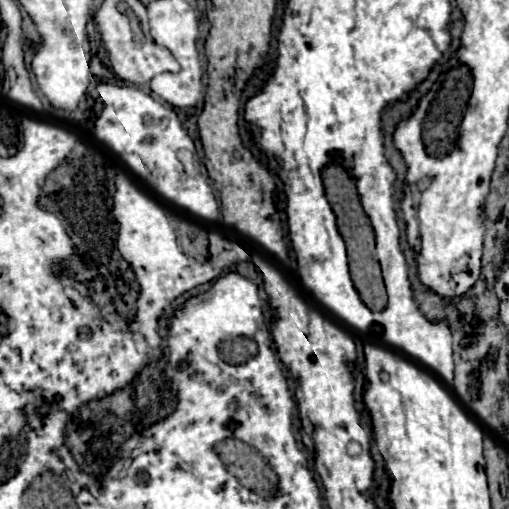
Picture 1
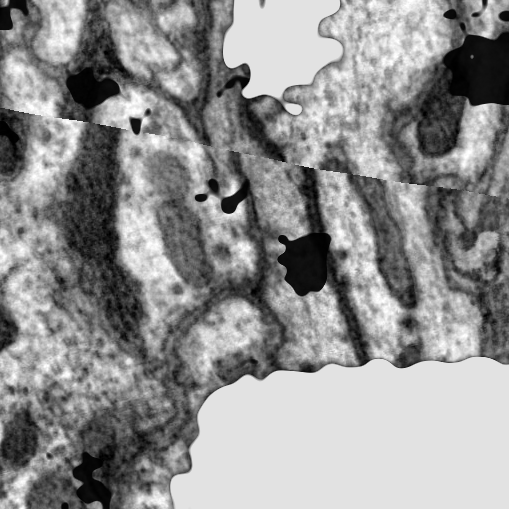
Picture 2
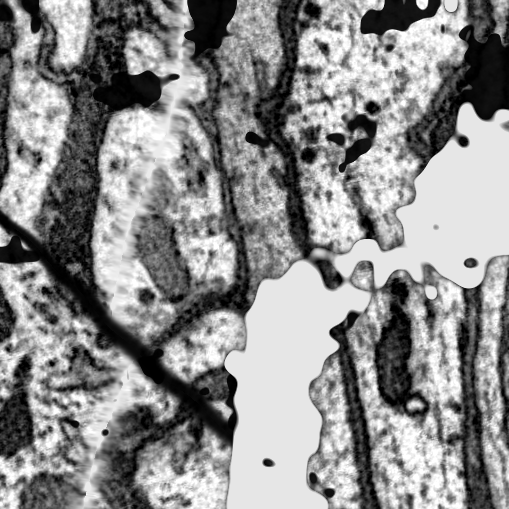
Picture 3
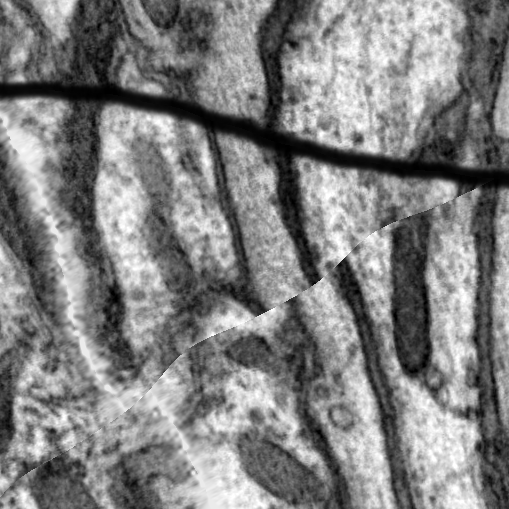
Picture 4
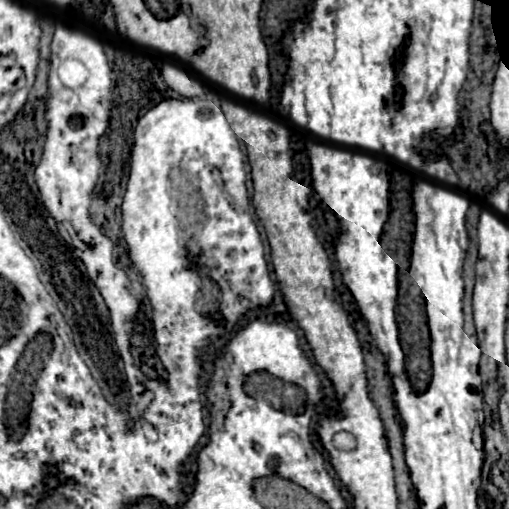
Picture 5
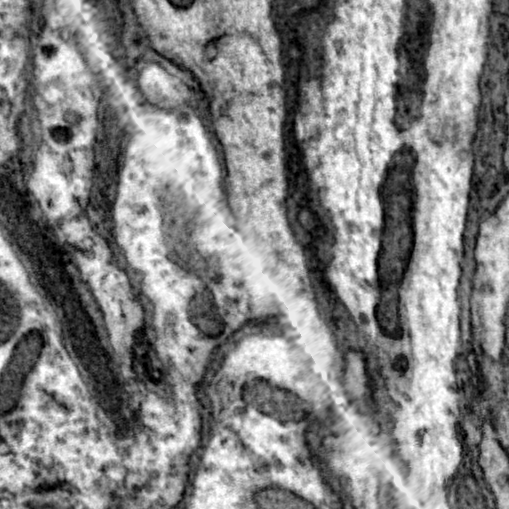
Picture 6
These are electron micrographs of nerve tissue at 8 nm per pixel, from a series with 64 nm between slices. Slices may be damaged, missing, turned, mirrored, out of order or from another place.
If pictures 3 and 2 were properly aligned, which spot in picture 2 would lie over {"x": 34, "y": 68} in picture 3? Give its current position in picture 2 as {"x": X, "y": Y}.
{"x": 29, "y": 50}

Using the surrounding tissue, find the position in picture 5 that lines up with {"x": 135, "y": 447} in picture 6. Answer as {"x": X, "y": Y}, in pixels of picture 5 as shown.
{"x": 144, "y": 446}

